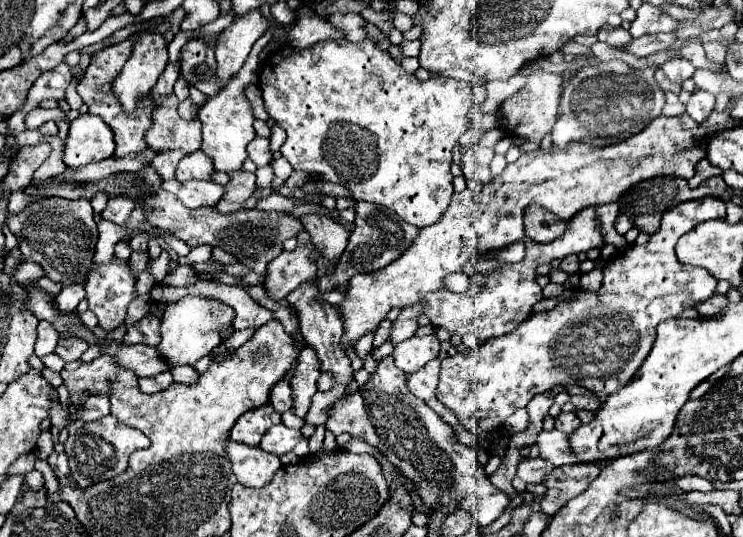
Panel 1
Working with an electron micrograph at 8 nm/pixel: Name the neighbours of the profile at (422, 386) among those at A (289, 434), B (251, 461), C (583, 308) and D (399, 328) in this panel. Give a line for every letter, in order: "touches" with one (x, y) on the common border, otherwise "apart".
A: apart
B: apart
C: touches (438, 379)
D: apart

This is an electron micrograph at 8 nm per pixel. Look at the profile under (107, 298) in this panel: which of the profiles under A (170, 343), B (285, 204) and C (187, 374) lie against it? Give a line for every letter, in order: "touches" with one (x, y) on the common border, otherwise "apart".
A: apart
B: apart
C: apart

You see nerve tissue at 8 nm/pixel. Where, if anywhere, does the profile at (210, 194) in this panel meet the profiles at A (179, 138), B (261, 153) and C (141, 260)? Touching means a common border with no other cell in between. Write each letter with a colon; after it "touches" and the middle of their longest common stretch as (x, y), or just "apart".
A: apart
B: apart
C: apart

